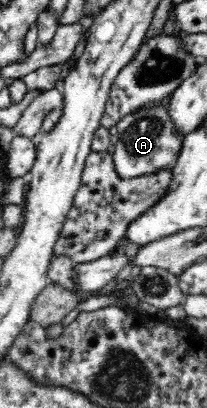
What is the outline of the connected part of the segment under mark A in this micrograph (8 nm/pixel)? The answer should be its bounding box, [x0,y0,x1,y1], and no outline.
[112,94,185,179]

